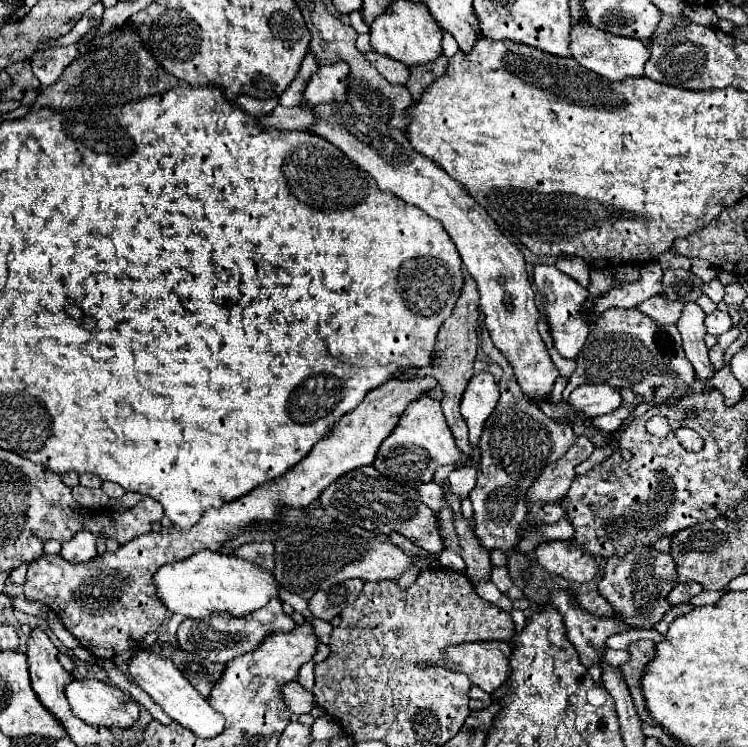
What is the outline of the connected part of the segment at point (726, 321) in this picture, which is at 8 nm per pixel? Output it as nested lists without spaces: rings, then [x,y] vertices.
[[[720,310],[708,314],[704,324],[706,324],[708,334],[712,334],[712,336],[716,336],[716,338],[718,338],[720,334],[724,334],[724,332],[728,332],[728,330],[732,328],[732,320],[730,320],[728,312],[720,312]]]

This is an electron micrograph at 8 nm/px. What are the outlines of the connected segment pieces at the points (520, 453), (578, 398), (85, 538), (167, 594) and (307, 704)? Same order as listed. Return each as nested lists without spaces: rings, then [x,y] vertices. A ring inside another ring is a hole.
[[[479,309],[479,327],[481,328],[481,348],[494,362],[502,366],[504,374],[500,380],[500,402],[486,420],[480,448],[484,450],[484,460],[478,466],[478,484],[470,492],[472,508],[474,508],[474,522],[476,522],[476,536],[482,540],[486,548],[500,548],[508,554],[508,570],[512,580],[522,588],[524,586],[524,572],[528,568],[528,558],[514,552],[518,544],[518,524],[522,516],[526,516],[526,500],[528,488],[532,482],[542,474],[542,468],[556,462],[566,454],[566,450],[578,440],[574,430],[566,424],[558,424],[550,420],[534,402],[530,402],[516,378],[510,362],[494,346],[489,332],[484,324],[484,313]]]
[[[586,384],[570,394],[570,404],[574,404],[574,408],[582,410],[586,416],[596,418],[614,412],[622,404],[622,398],[616,388],[606,384]]]
[[[88,530],[78,532],[70,542],[62,544],[60,556],[64,560],[68,560],[68,562],[74,562],[74,564],[92,560],[94,556],[98,556],[98,552],[96,552],[96,536],[92,532],[88,532]]]
[[[200,550],[186,560],[162,566],[154,576],[154,584],[168,612],[182,614],[186,618],[206,618],[220,612],[236,618],[246,616],[266,606],[272,598],[278,598],[280,590],[276,578],[258,564],[210,550]]]
[[[288,682],[282,686],[282,700],[294,714],[308,714],[314,704],[314,696],[298,682]]]

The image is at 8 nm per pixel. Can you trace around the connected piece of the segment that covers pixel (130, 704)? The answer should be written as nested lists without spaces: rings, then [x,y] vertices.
[[[72,680],[66,686],[66,696],[74,716],[84,720],[86,724],[102,724],[106,728],[132,728],[134,722],[140,718],[140,704],[132,700],[132,696],[124,690],[108,686],[100,680]]]

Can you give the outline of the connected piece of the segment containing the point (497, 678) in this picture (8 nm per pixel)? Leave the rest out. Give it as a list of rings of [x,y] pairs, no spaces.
[[[468,642],[446,648],[436,664],[466,674],[472,684],[492,694],[510,674],[510,654],[512,648],[508,642]]]

